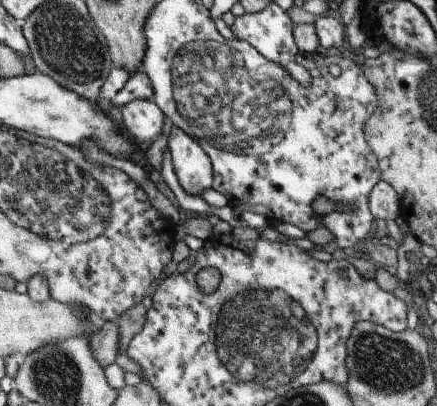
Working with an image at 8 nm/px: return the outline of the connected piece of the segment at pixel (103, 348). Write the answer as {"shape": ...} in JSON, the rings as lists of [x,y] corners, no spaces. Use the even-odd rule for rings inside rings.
{"shape":[[[107,321],[103,323],[100,330],[90,337],[89,347],[93,357],[103,369],[111,364],[115,364],[115,359],[117,359],[117,355],[119,354],[119,332],[117,322]]]}

